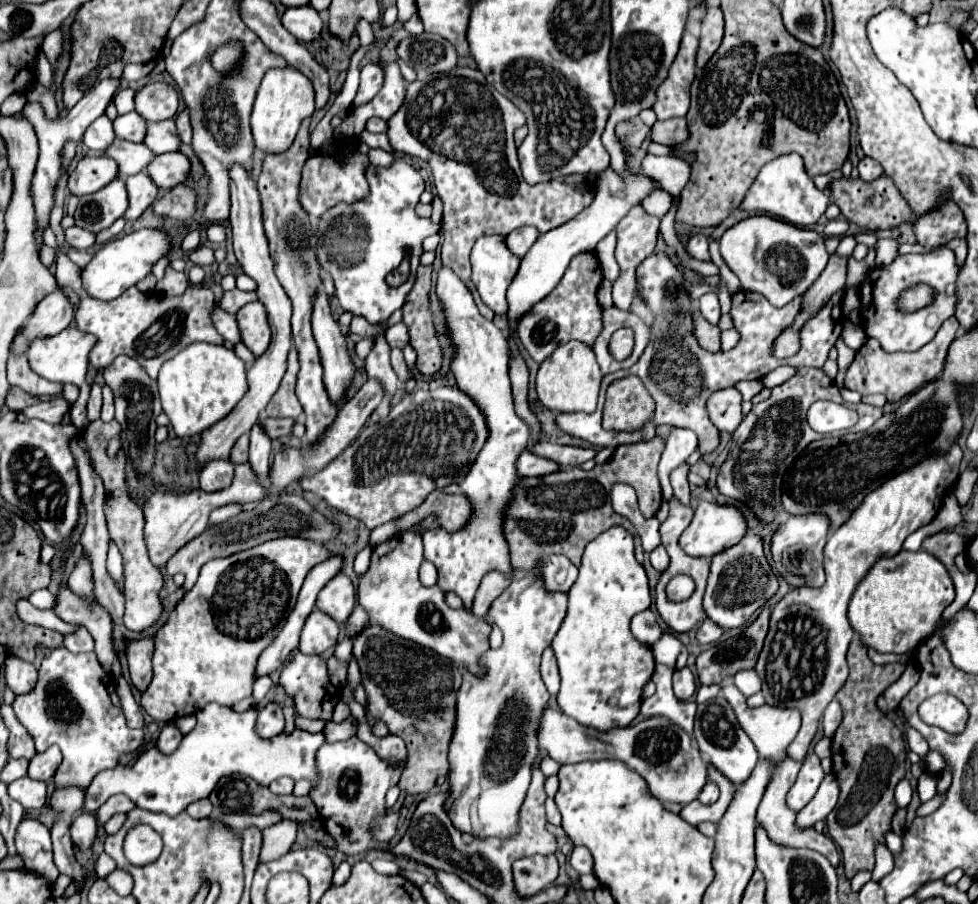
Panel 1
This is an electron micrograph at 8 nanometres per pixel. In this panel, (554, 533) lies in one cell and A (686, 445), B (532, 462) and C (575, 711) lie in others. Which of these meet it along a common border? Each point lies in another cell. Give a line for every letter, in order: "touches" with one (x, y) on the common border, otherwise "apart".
A: touches (658, 478)
B: touches (541, 475)
C: touches (590, 541)

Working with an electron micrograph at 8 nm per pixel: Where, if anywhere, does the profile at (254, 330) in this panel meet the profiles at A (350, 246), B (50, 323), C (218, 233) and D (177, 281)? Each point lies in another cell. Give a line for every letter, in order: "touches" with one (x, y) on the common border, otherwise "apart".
A: apart
B: apart
C: apart
D: apart

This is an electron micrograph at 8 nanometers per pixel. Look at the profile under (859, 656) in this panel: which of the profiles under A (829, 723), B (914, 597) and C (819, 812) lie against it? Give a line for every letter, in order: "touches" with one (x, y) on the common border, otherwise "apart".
A: touches (841, 716)
B: touches (861, 643)
C: touches (837, 797)

